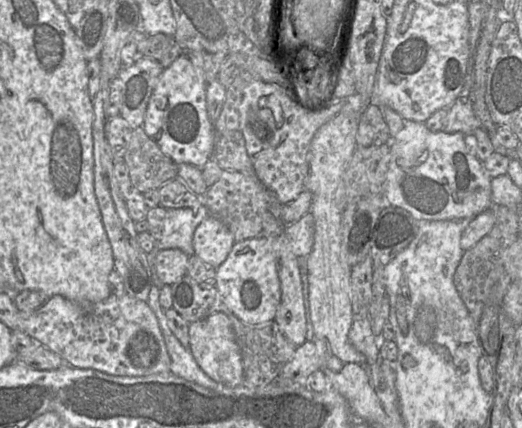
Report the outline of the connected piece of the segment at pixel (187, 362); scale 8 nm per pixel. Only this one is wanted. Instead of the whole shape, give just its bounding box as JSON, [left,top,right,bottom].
[147,285,226,390]

